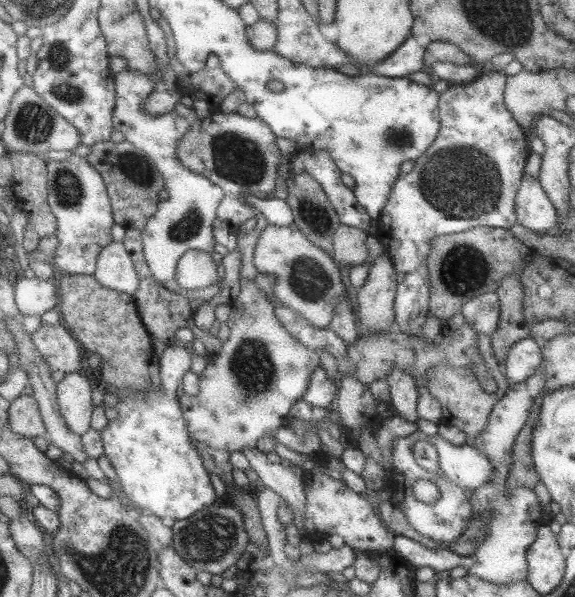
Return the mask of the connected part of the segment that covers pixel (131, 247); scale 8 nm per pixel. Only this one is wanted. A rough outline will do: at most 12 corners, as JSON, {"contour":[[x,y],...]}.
{"contour":[[141,231],[124,248],[138,276],[133,300],[151,338],[174,341],[193,314],[189,298],[162,288],[142,254]]}

